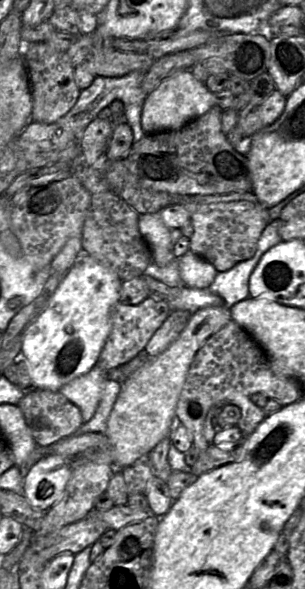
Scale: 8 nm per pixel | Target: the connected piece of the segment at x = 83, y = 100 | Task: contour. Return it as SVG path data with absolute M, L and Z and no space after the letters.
M133 71L120 77L96 76L89 87L80 91L73 107L56 123L73 134L82 134L102 109L108 107L113 100L119 99L124 104L125 122L131 126L133 135L135 135L140 130L142 107L147 96L141 87L145 74L144 71Z

